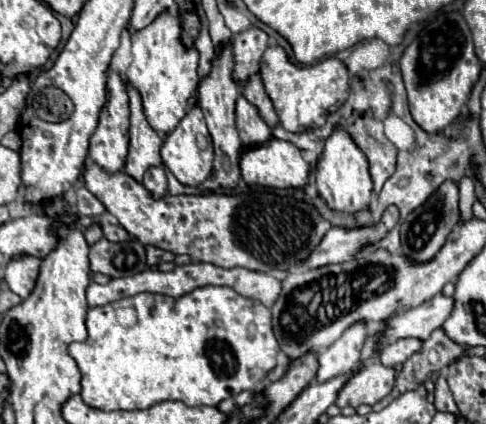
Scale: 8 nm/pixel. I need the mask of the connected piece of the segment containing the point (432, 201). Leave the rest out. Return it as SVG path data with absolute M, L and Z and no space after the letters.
M449 180L443 182L417 210L413 210L403 222L401 222L401 254L407 256L411 262L429 262L435 258L435 254L443 248L447 236L451 234L453 226L457 226L461 220L459 216L459 186L457 182Z

